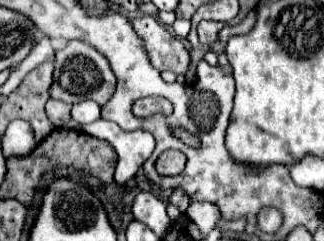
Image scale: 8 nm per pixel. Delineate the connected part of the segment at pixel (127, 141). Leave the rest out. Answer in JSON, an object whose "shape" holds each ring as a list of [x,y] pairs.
{"shape":[[[96,120],[92,124],[82,125],[82,132],[92,134],[96,138],[108,140],[116,152],[118,160],[115,168],[114,182],[122,186],[126,180],[135,176],[142,164],[154,152],[154,136],[150,132],[140,130],[140,136],[134,132],[124,132],[116,122],[110,120]]]}

